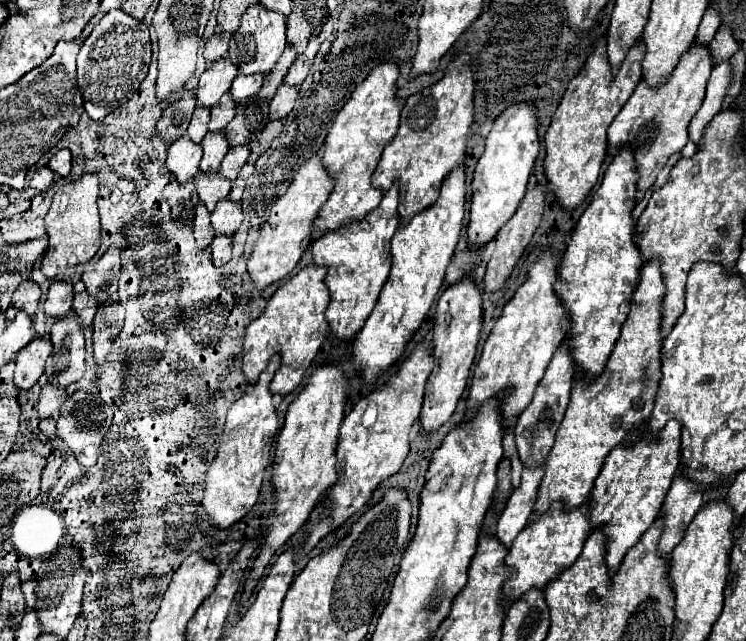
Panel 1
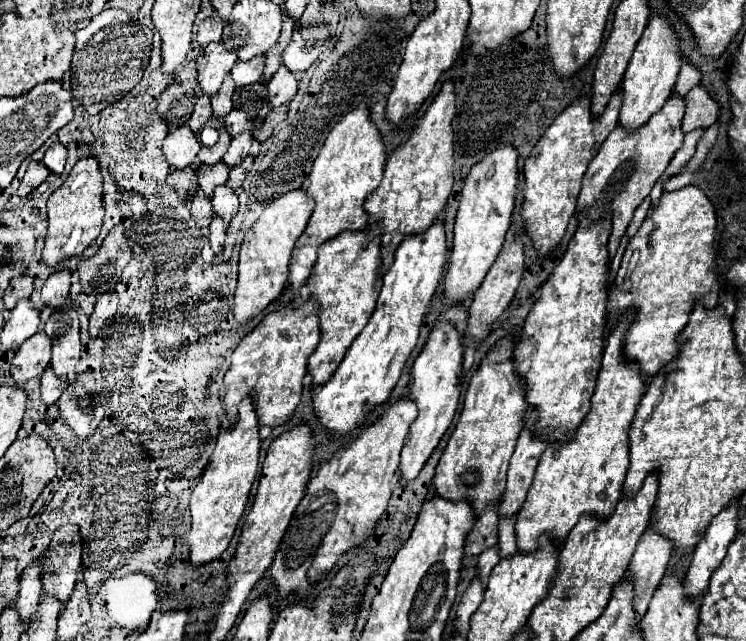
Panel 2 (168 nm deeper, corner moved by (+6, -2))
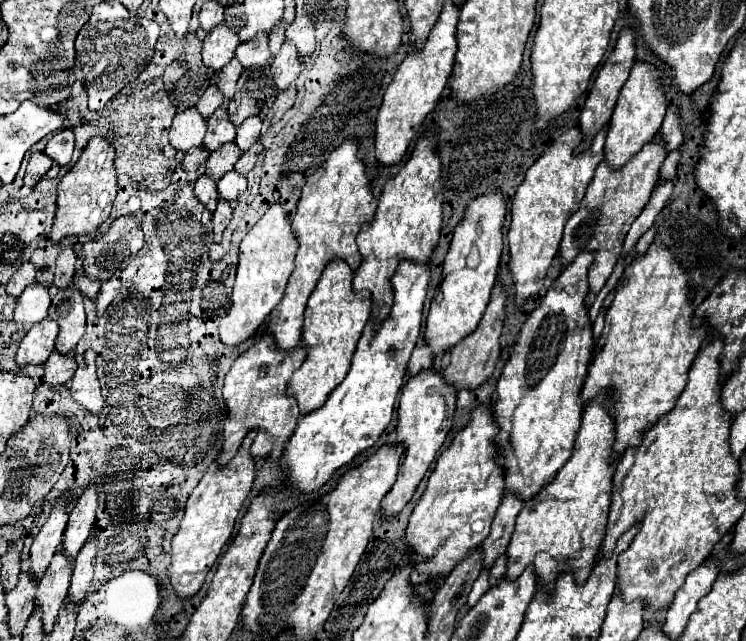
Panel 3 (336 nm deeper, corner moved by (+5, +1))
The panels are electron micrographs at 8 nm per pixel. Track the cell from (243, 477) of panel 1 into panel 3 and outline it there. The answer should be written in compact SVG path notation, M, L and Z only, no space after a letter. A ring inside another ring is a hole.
M250 430L238 448L236 456L230 460L230 464L220 466L218 460L214 460L204 478L198 482L198 486L192 490L186 502L186 514L180 522L180 528L172 540L172 564L168 568L168 578L176 592L180 592L180 598L194 596L200 586L204 584L206 574L216 564L222 548L232 536L238 512L244 504L244 500L250 494L254 476L256 476L256 460L250 454L250 446L254 442L258 432Z

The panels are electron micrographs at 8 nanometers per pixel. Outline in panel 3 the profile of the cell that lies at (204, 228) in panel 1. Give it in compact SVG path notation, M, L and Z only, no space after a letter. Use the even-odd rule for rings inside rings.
M204 174L194 182L194 194L208 212L214 212L214 208L218 204L218 192L216 192L216 182L210 176Z

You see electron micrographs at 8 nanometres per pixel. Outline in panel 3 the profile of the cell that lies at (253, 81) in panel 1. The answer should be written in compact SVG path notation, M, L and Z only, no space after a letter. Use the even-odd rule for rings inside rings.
M256 36L256 40L250 40L248 44L240 44L236 48L236 58L244 68L262 68L270 62L270 50L268 50L268 36Z

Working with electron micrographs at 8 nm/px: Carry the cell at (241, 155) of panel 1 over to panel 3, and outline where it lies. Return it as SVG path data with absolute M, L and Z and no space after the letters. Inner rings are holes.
M252 116L248 120L244 120L240 126L238 126L238 134L236 134L236 146L246 152L252 144L258 142L262 134L262 120L258 116Z

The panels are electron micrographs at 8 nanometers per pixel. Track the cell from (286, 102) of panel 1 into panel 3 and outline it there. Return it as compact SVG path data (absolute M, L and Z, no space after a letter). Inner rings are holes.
M284 42L280 52L272 58L270 70L272 70L272 78L274 78L274 84L278 86L278 90L286 90L290 84L296 82L302 66L300 66L294 44Z

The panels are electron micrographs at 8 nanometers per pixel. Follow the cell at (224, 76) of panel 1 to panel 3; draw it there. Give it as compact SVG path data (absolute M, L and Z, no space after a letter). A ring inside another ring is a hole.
M218 24L212 32L206 34L202 44L204 66L212 70L224 68L234 58L234 50L238 44L240 40L236 40L236 34L226 28L226 24Z

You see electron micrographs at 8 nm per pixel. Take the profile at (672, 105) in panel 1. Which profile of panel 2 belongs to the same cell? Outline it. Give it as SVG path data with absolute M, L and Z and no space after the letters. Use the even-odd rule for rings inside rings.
M671 95L665 107L659 113L655 113L637 133L627 133L623 127L615 127L601 145L597 157L589 163L577 199L577 213L589 217L591 221L599 221L611 211L613 227L609 235L609 261L615 257L615 251L621 243L627 225L633 219L635 209L651 193L655 181L663 175L675 151L683 145L681 131L683 113L685 113L683 97Z

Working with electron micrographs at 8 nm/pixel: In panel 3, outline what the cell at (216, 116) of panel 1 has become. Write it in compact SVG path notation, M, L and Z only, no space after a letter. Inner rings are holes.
M234 58L232 64L224 66L220 72L216 72L216 86L218 90L224 94L224 98L232 98L234 96L234 88L236 88L236 80L242 74L242 66L240 62Z

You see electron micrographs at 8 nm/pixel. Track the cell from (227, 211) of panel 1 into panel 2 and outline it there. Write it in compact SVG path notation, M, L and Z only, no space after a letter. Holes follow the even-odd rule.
M219 185L211 197L213 201L213 209L215 209L215 215L221 217L225 223L229 223L235 215L237 215L237 209L239 209L239 199L237 199L237 193L227 187L227 185Z

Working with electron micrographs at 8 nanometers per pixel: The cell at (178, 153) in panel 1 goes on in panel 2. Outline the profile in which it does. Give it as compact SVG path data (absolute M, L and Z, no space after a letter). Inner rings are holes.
M187 125L173 129L163 141L163 153L169 161L169 165L175 169L183 169L183 167L191 165L199 153L199 149L201 149L201 143Z

